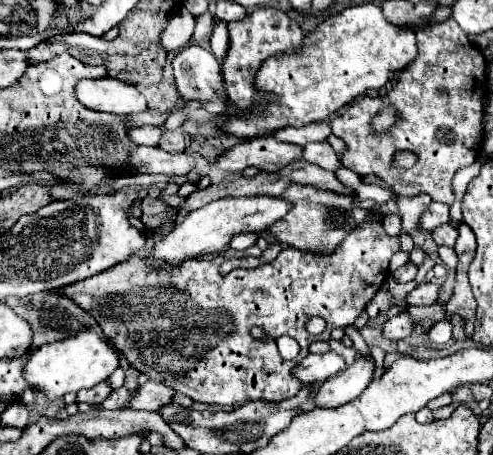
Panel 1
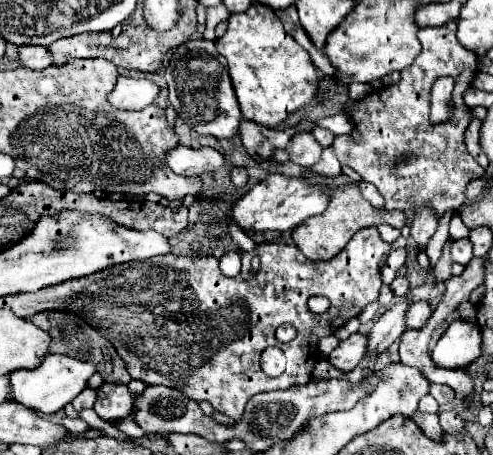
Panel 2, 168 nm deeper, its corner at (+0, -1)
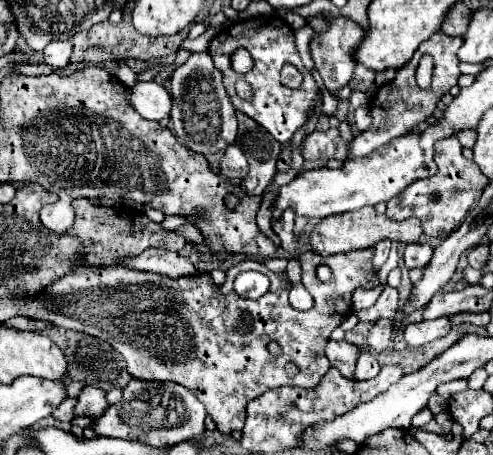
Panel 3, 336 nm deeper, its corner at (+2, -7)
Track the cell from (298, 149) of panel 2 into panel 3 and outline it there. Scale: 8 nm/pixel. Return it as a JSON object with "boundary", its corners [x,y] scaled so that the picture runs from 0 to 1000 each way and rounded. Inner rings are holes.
{"boundary":[[[667,281],[663,290],[631,290],[615,308],[615,347],[643,356],[643,352],[700,352],[704,316],[688,303],[684,281]]]}

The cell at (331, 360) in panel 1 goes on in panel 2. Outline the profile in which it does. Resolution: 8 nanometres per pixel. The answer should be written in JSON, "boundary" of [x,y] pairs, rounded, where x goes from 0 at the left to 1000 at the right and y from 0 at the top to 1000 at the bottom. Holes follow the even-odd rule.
{"boundary":[[[720,730],[704,747],[696,747],[667,782],[671,800],[696,818],[712,818],[744,778],[744,752],[748,734]]]}

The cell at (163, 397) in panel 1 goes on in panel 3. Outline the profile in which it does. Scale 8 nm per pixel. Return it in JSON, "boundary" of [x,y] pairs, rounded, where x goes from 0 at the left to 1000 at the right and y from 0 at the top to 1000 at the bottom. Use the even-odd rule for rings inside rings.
{"boundary":[[[172,848],[160,870],[160,884],[152,892],[152,910],[197,919],[197,914],[205,914],[205,905],[213,905],[213,897],[221,897],[217,862],[205,853],[193,853],[193,848]]]}

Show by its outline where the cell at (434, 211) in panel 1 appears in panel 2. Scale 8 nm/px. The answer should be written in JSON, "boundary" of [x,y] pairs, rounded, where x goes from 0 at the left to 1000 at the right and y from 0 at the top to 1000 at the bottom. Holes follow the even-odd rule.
{"boundary":[[[838,470],[830,501],[834,501],[834,519],[846,532],[846,541],[862,541],[886,505],[886,479],[882,470]]]}

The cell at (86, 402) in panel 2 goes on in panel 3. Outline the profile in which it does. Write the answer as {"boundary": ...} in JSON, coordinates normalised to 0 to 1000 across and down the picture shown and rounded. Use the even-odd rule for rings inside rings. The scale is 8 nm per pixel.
{"boundary":[[[136,875],[136,879],[124,884],[124,892],[108,905],[108,919],[120,923],[120,927],[144,927],[144,923],[152,919],[152,905],[148,905],[152,888],[156,888],[156,875]]]}

